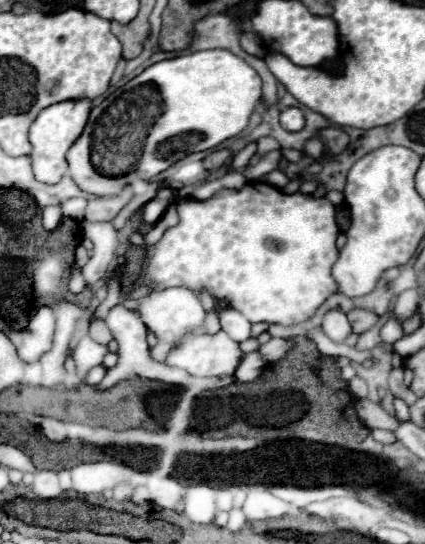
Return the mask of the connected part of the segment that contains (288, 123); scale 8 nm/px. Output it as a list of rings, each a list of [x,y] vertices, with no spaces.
[[[285,107],[281,111],[281,125],[287,131],[299,131],[305,125],[305,117],[303,111],[299,107]]]

